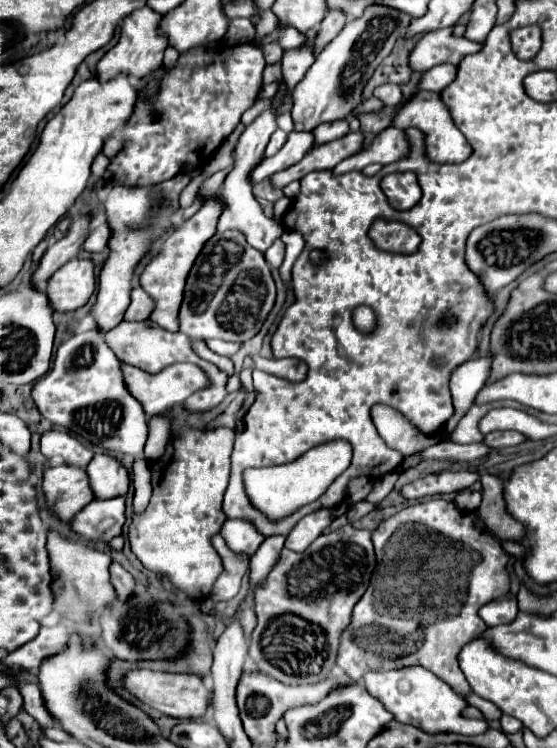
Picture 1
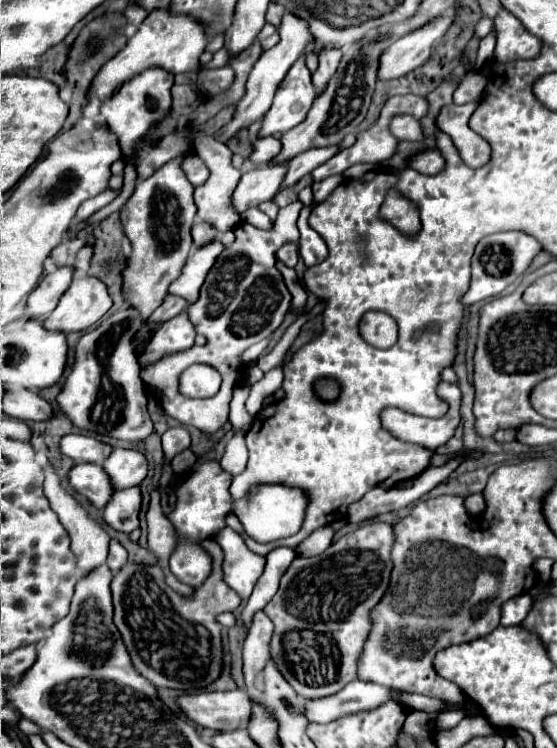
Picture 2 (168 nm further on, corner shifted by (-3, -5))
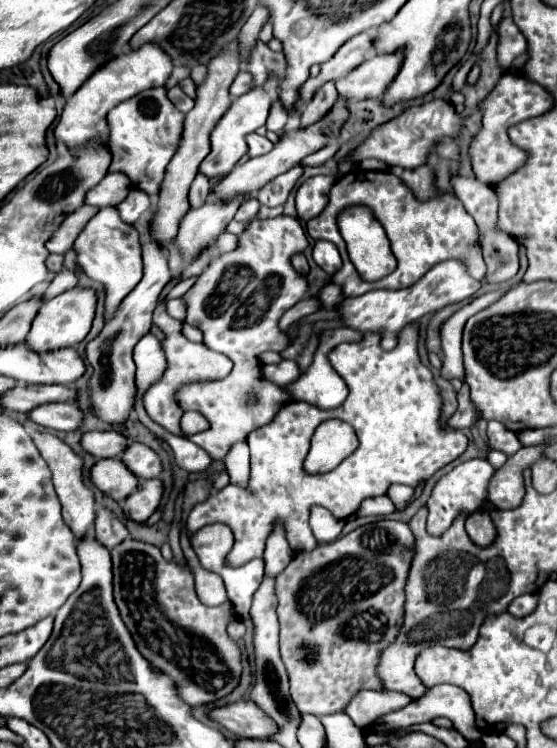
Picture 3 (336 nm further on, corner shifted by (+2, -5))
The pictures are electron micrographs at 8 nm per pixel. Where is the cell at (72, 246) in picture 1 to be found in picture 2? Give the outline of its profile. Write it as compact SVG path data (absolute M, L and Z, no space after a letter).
M73 266L57 268L55 272L43 276L37 288L29 294L27 300L27 318L45 318L57 306L61 294L69 288L73 278Z

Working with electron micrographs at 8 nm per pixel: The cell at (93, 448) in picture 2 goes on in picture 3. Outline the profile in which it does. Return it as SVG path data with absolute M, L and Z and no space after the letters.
M88 432L82 438L82 446L96 458L116 458L128 446L128 438L120 432Z

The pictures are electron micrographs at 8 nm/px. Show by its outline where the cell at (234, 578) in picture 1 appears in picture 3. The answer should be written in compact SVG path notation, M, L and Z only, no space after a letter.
M128 538L120 542L116 548L112 548L110 554L112 554L112 572L114 572L114 600L142 656L156 670L174 678L180 690L180 698L190 706L210 704L228 696L240 684L240 676L242 676L242 652L238 644L230 640L230 636L226 634L226 626L234 618L232 604L226 602L216 608L204 606L194 594L194 576L190 568L188 566L180 568L176 560L166 562L160 550L152 544Z

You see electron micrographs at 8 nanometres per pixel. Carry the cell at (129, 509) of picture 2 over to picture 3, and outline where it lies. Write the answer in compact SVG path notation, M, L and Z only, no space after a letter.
M158 478L152 480L140 480L140 486L136 492L132 492L124 500L124 512L134 522L146 522L158 508L164 494L164 484Z

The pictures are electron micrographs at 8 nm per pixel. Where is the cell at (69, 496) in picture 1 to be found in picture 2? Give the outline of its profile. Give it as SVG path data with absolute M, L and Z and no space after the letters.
M75 464L69 470L69 484L95 508L103 508L113 494L107 474L97 464Z

